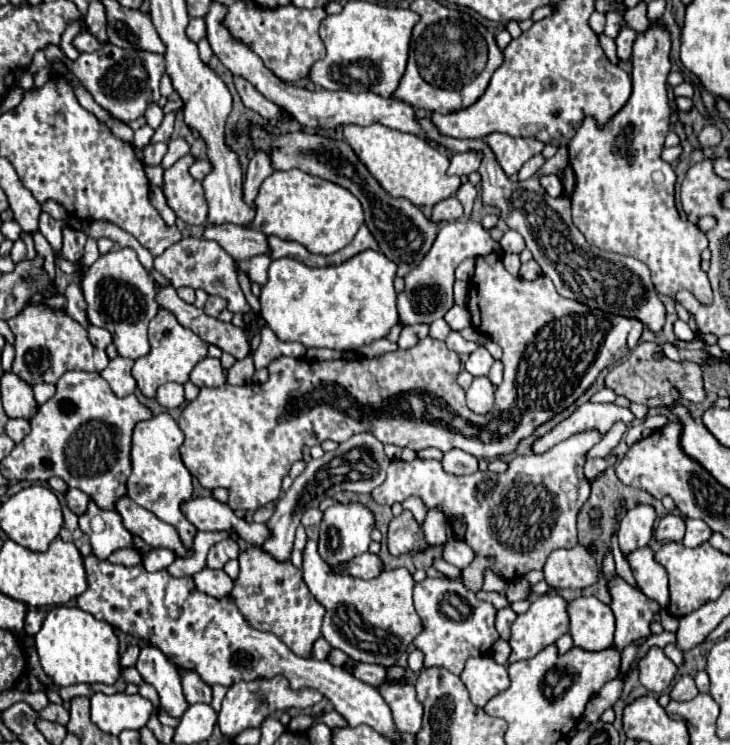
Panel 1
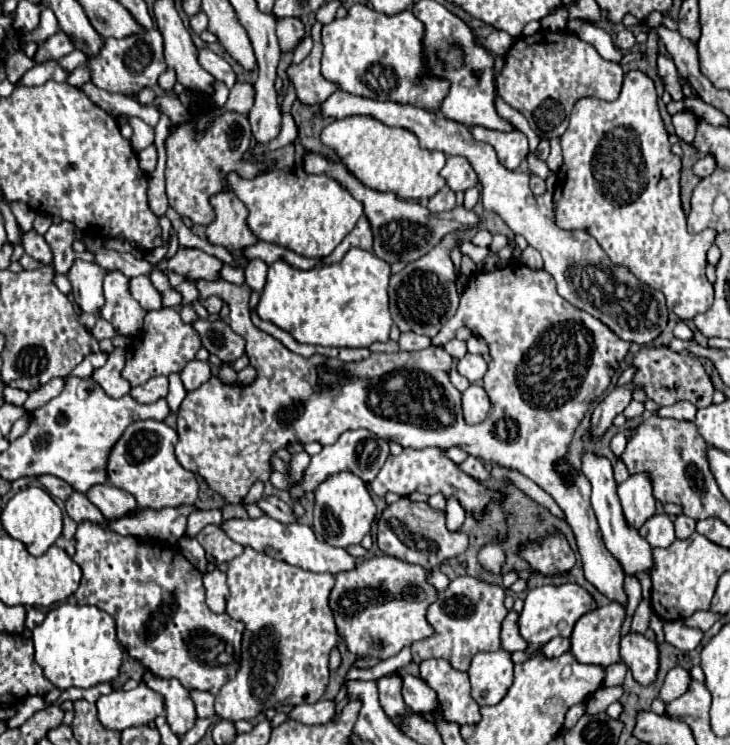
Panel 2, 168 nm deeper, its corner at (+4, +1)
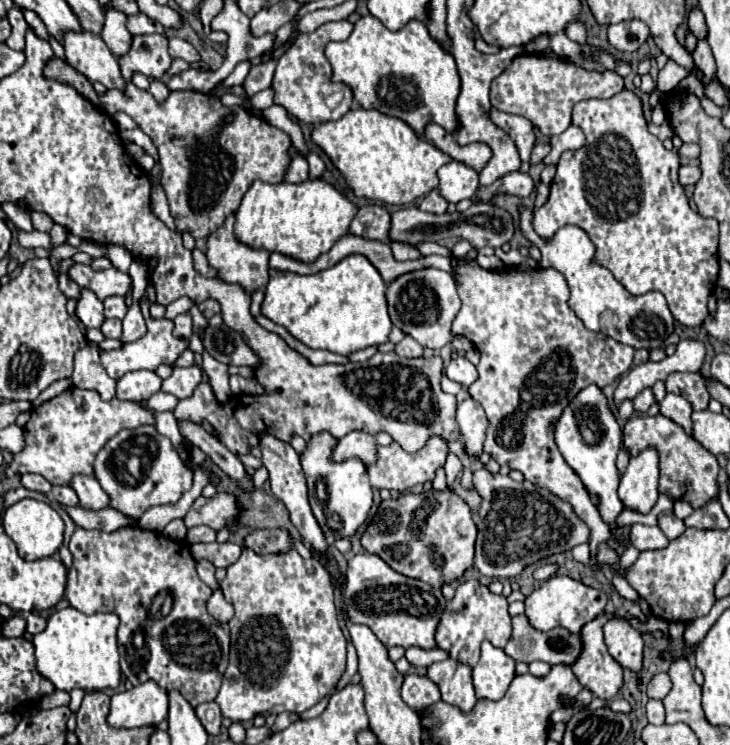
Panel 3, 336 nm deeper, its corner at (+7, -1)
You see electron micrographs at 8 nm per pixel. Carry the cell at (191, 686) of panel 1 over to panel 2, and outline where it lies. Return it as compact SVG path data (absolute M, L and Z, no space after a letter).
M191 690L191 698L195 702L195 710L199 718L211 718L215 714L213 710L213 700L215 696L211 692L199 692L199 690Z

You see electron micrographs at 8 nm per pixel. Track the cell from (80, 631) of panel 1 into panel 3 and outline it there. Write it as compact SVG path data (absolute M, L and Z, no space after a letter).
M72 606L56 610L48 618L48 626L32 640L36 648L38 672L46 680L50 680L56 686L56 690L64 692L70 692L72 688L82 688L86 692L116 688L122 680L116 630L118 630L116 614L96 612L88 616Z

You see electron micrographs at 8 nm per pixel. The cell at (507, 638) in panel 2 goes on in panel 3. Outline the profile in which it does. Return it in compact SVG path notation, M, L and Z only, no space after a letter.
M524 614L512 618L512 636L504 648L508 656L516 662L544 660L548 664L572 664L580 654L578 634L564 632L564 628L554 628L550 632L536 632Z

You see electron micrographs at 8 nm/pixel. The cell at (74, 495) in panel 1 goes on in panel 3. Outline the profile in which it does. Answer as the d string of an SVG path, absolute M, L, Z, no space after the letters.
M24 474L22 476L22 486L28 488L28 490L44 492L44 494L50 494L50 490L52 490L52 484L40 474Z

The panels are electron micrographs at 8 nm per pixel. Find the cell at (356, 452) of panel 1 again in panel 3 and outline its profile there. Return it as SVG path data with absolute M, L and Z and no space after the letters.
M350 432L336 444L332 452L332 460L342 462L348 458L356 458L356 460L362 460L366 466L372 466L378 458L376 448L378 448L378 442L372 434Z

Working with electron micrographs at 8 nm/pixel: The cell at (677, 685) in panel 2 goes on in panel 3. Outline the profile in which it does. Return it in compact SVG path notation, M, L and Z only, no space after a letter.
M656 674L650 684L648 684L648 698L656 698L656 700L664 700L668 696L668 692L672 690L672 680L668 674Z

